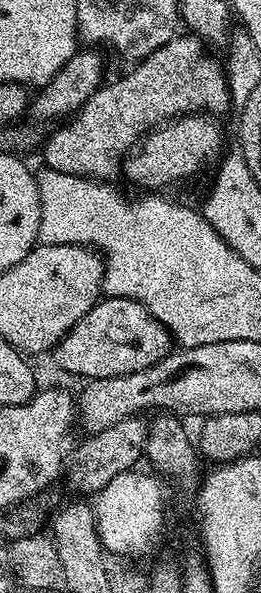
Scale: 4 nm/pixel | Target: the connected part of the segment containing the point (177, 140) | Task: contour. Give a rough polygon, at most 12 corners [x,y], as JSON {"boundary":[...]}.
{"boundary":[[212,115],[170,119],[124,159],[124,177],[161,188],[224,151]]}

